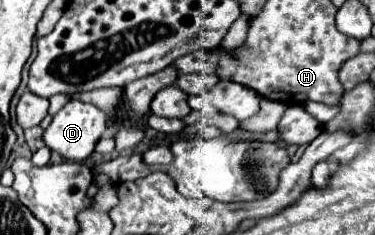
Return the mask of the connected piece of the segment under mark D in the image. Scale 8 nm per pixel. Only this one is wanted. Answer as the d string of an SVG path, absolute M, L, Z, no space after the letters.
M71 99L57 115L53 115L51 125L45 129L45 145L59 153L63 159L67 161L85 161L93 151L97 141L105 135L107 127L105 127L105 113L101 109L97 109L91 103L81 103Z

